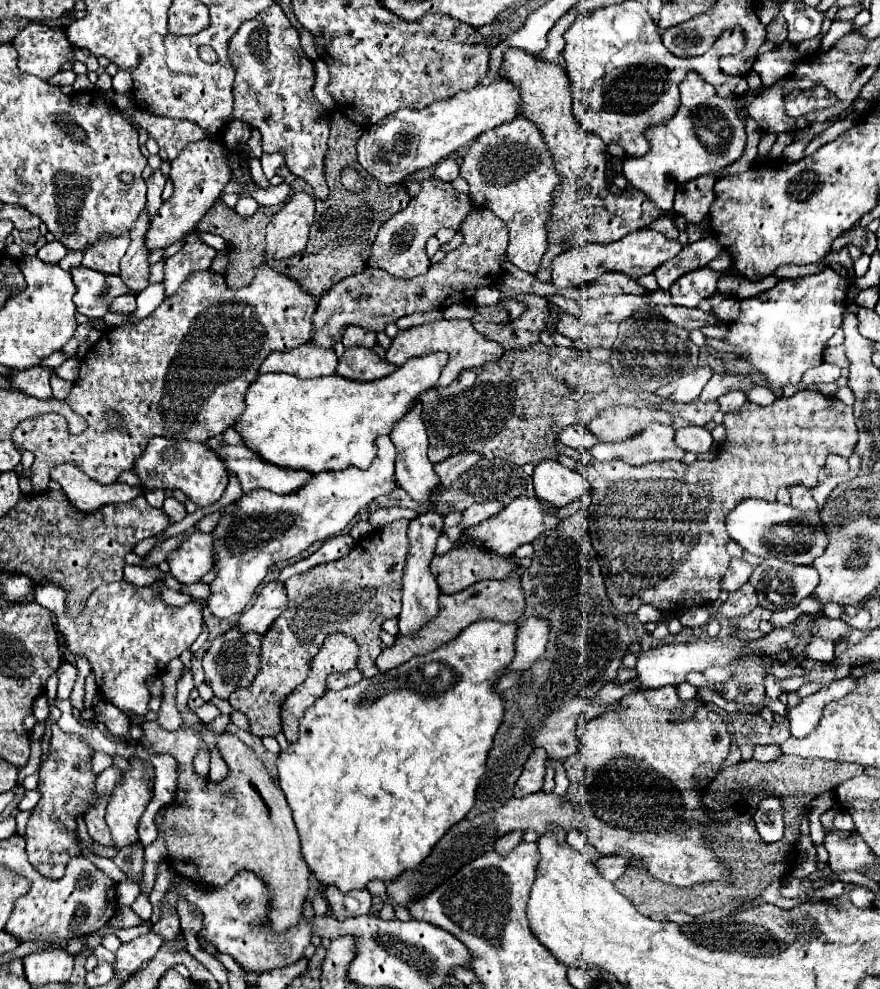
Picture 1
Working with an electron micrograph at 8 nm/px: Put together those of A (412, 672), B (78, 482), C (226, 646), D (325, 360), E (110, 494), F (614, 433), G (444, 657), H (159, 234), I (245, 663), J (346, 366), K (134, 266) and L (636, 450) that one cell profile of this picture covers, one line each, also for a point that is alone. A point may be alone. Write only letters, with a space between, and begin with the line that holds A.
A G
B E
C I
D
F
H
J
K
L

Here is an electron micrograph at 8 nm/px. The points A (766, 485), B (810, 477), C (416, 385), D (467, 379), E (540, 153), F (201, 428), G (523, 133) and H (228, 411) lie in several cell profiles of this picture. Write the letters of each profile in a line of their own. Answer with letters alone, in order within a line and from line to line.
A B
C
D
E G
F H

